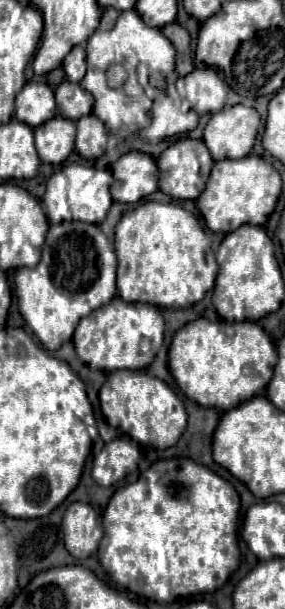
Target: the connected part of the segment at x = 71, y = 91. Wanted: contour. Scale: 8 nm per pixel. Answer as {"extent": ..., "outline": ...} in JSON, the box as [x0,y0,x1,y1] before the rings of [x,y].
{"extent":[55,81,93,121],"outline":[[[63,81],[55,89],[55,99],[57,99],[59,115],[73,119],[73,121],[93,111],[93,95],[89,95],[89,91],[85,91],[79,83]]]}

